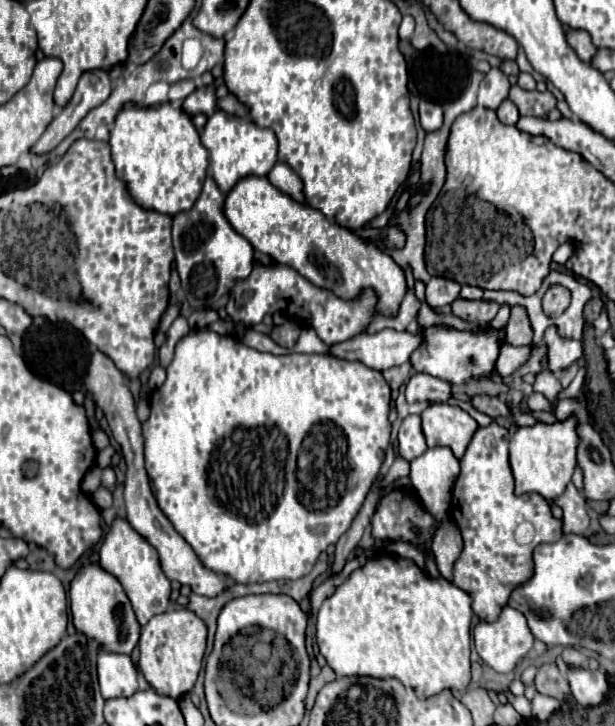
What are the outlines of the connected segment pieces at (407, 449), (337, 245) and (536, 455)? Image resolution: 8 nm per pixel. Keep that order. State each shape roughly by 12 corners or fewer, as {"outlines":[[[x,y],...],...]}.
{"outlines":[[[408,415],[398,433],[398,453],[412,461],[426,451],[420,415]],[[268,177],[224,213],[256,251],[344,301],[376,293],[394,317],[402,267]],[[576,415],[516,429],[516,495],[554,501],[576,469]]]}

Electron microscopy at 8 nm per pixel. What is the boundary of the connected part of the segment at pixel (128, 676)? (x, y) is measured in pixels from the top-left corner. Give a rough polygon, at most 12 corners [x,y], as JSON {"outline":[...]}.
{"outline":[[98,655],[104,699],[136,693],[136,667],[128,655]]}

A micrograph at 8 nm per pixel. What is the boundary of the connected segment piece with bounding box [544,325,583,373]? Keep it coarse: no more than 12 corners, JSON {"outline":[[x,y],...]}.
{"outline":[[556,325],[544,335],[550,369],[556,373],[583,356],[581,341],[559,335]]}

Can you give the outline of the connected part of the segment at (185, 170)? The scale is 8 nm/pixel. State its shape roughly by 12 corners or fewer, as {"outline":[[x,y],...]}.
{"outline":[[170,103],[124,105],[116,175],[142,209],[192,209],[208,151]]}

